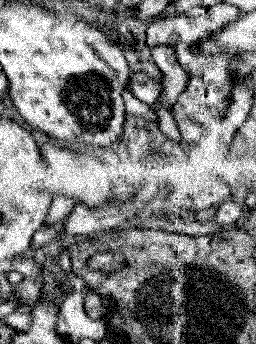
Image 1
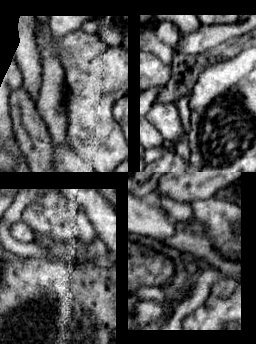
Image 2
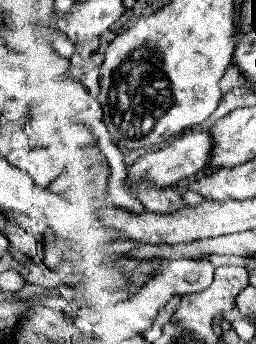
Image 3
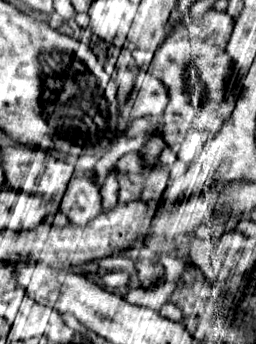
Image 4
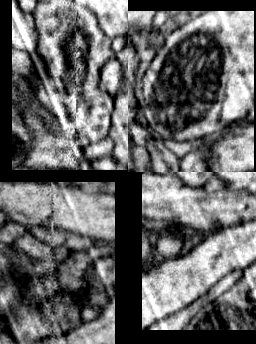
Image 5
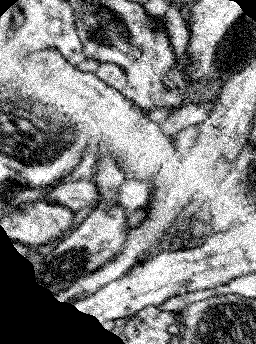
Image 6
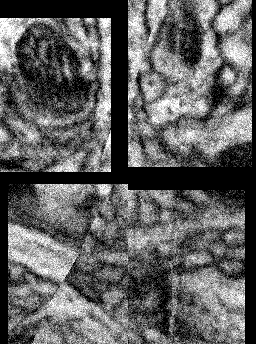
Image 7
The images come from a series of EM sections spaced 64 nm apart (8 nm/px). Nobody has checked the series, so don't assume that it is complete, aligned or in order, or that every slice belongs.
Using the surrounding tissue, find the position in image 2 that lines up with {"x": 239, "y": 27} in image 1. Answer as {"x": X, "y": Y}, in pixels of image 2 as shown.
{"x": 68, "y": 51}

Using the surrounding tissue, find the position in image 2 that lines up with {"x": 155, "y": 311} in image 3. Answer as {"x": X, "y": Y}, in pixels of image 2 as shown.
{"x": 181, "y": 310}

